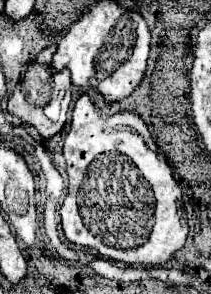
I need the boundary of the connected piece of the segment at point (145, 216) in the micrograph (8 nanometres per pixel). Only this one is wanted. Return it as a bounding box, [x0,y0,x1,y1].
[61,94,189,266]

